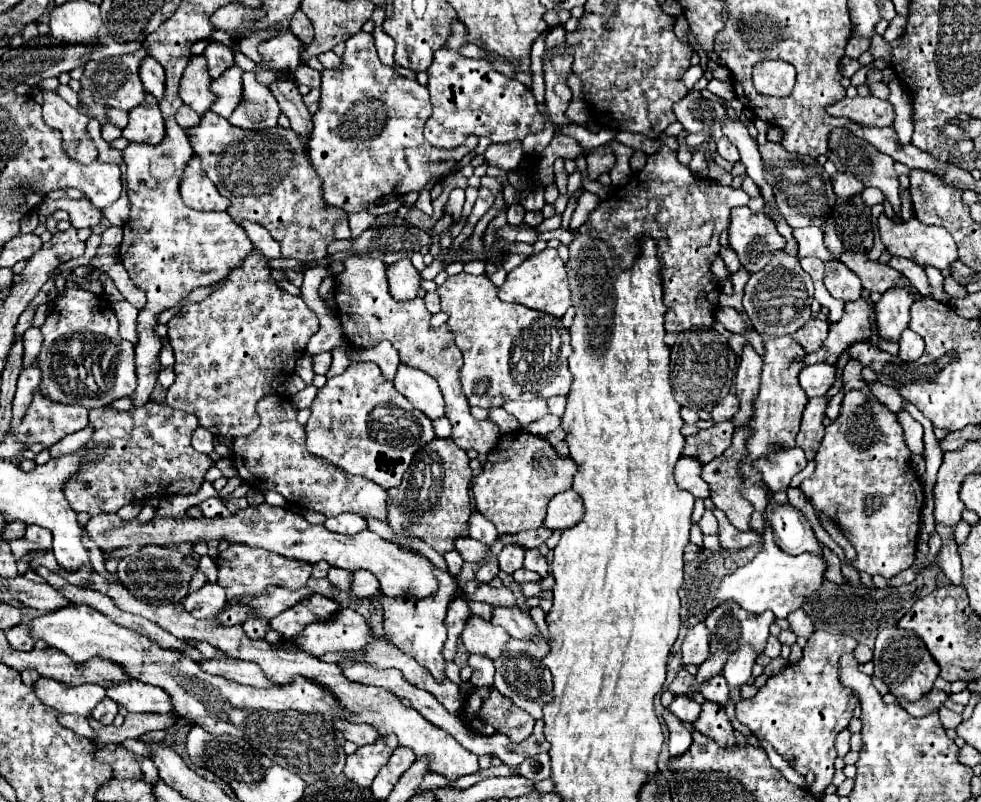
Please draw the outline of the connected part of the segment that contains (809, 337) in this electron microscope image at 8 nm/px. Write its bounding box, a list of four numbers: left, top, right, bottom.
[794,319,828,353]

